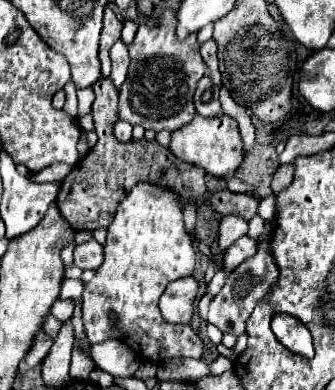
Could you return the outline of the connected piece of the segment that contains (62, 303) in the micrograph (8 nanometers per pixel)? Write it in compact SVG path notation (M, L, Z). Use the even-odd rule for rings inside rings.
M56 300L50 312L52 312L60 322L66 322L66 320L72 316L72 312L74 312L74 302L72 302L72 300Z

